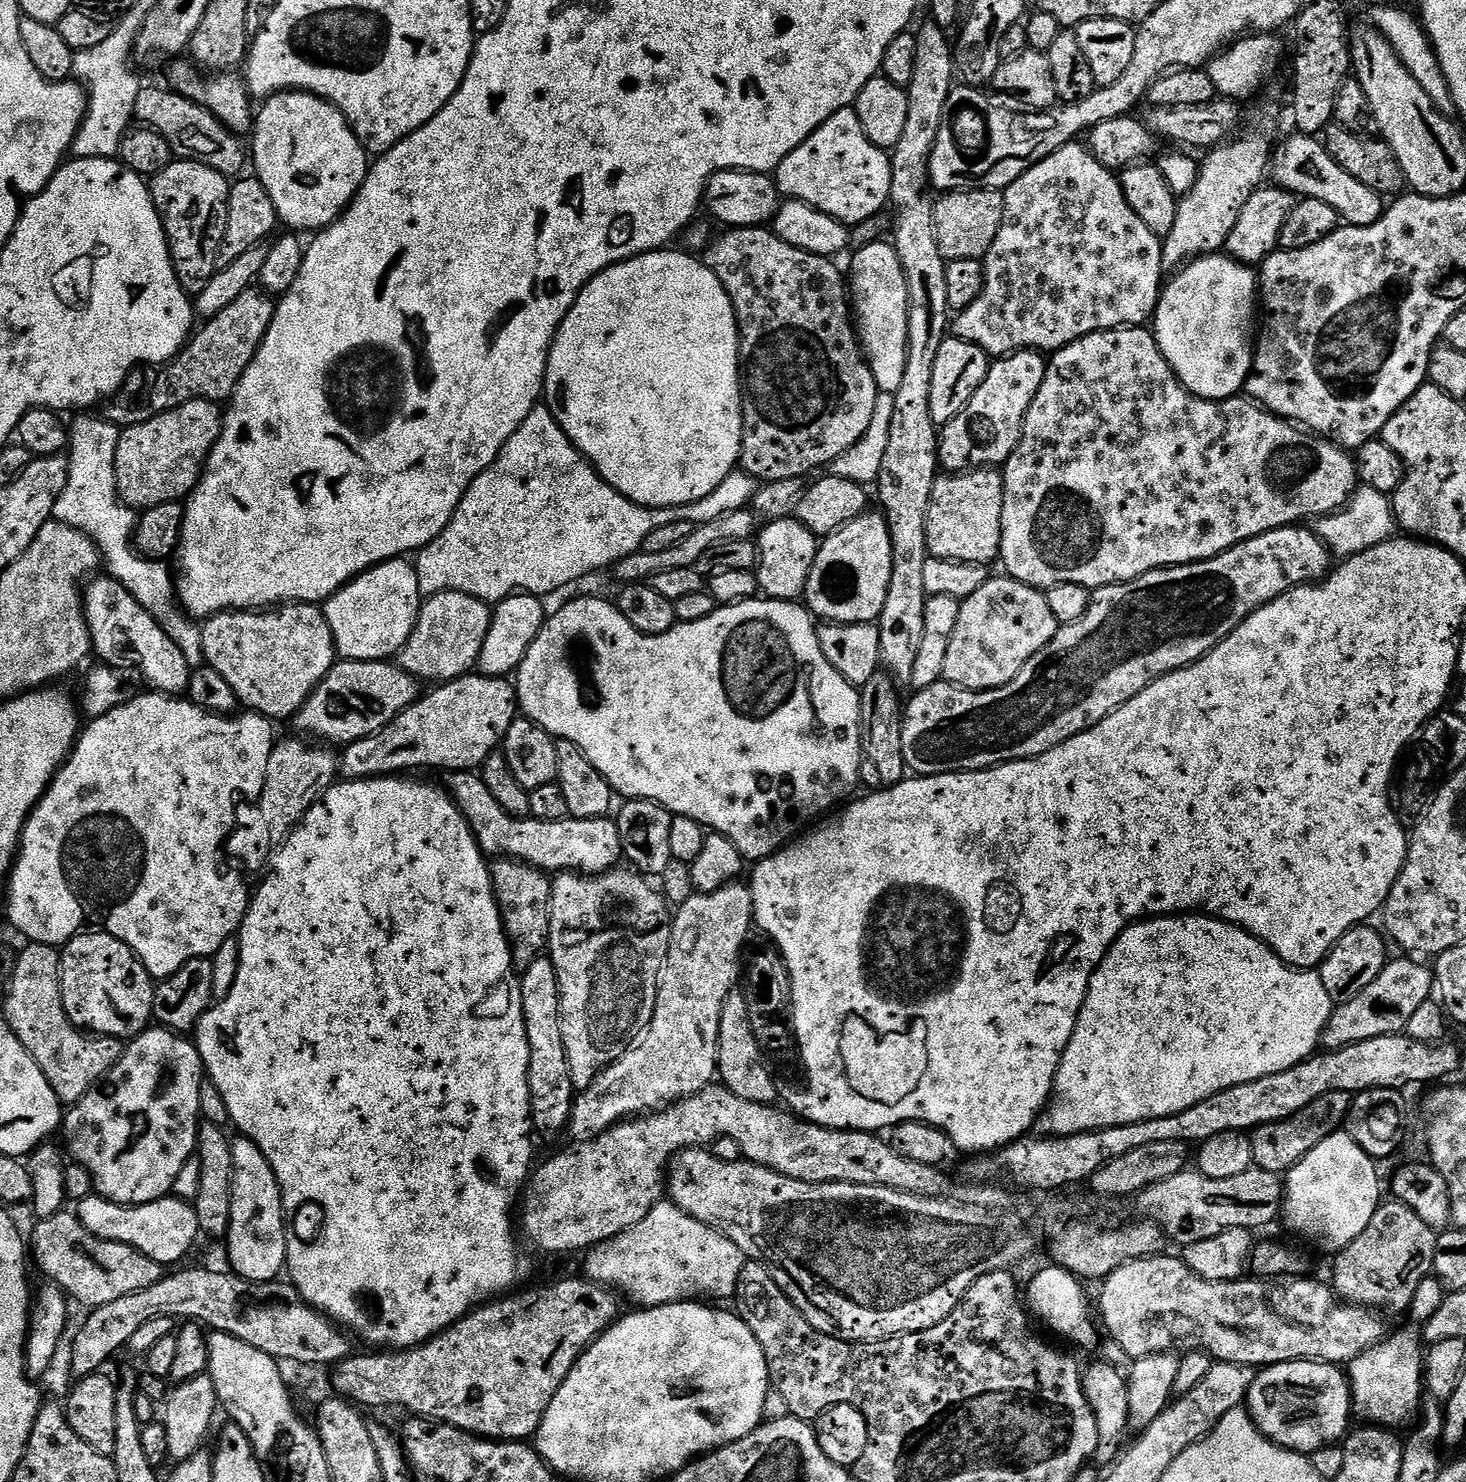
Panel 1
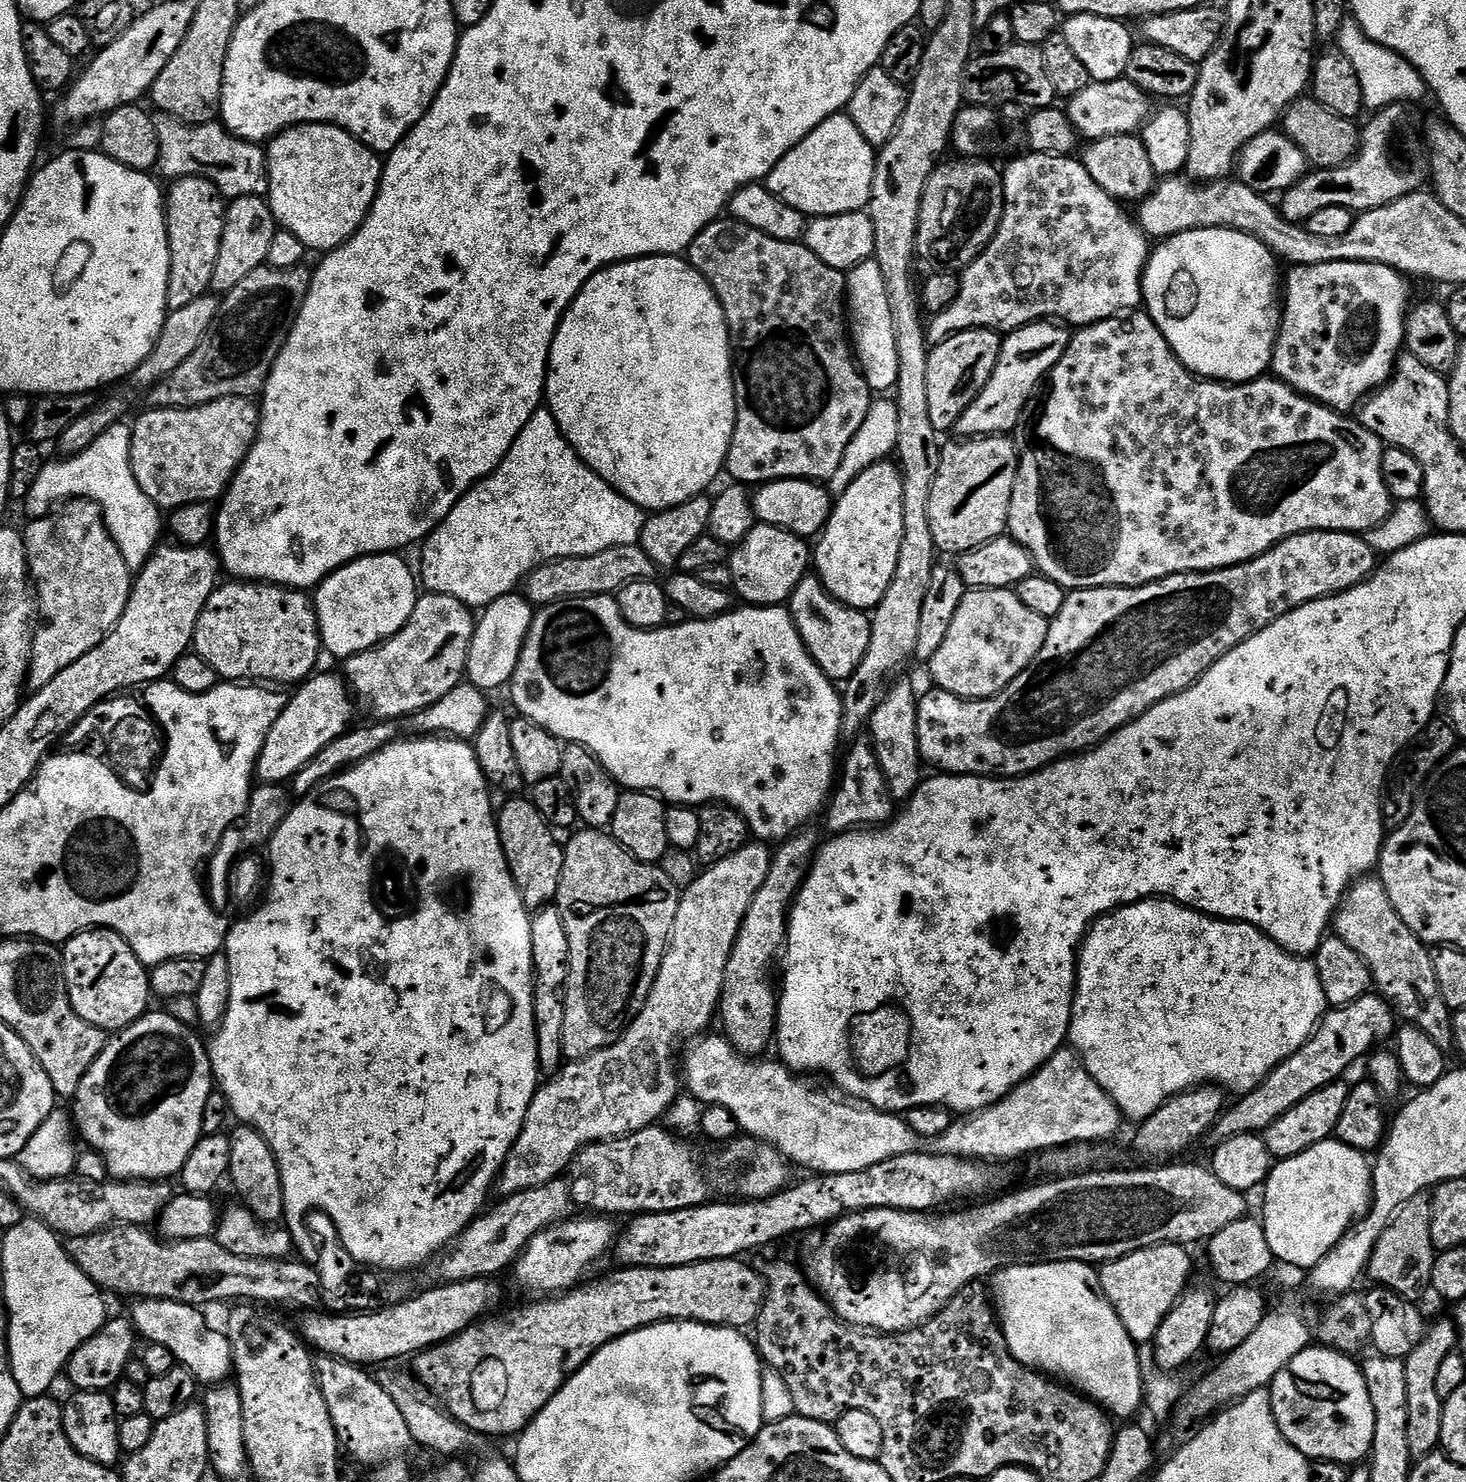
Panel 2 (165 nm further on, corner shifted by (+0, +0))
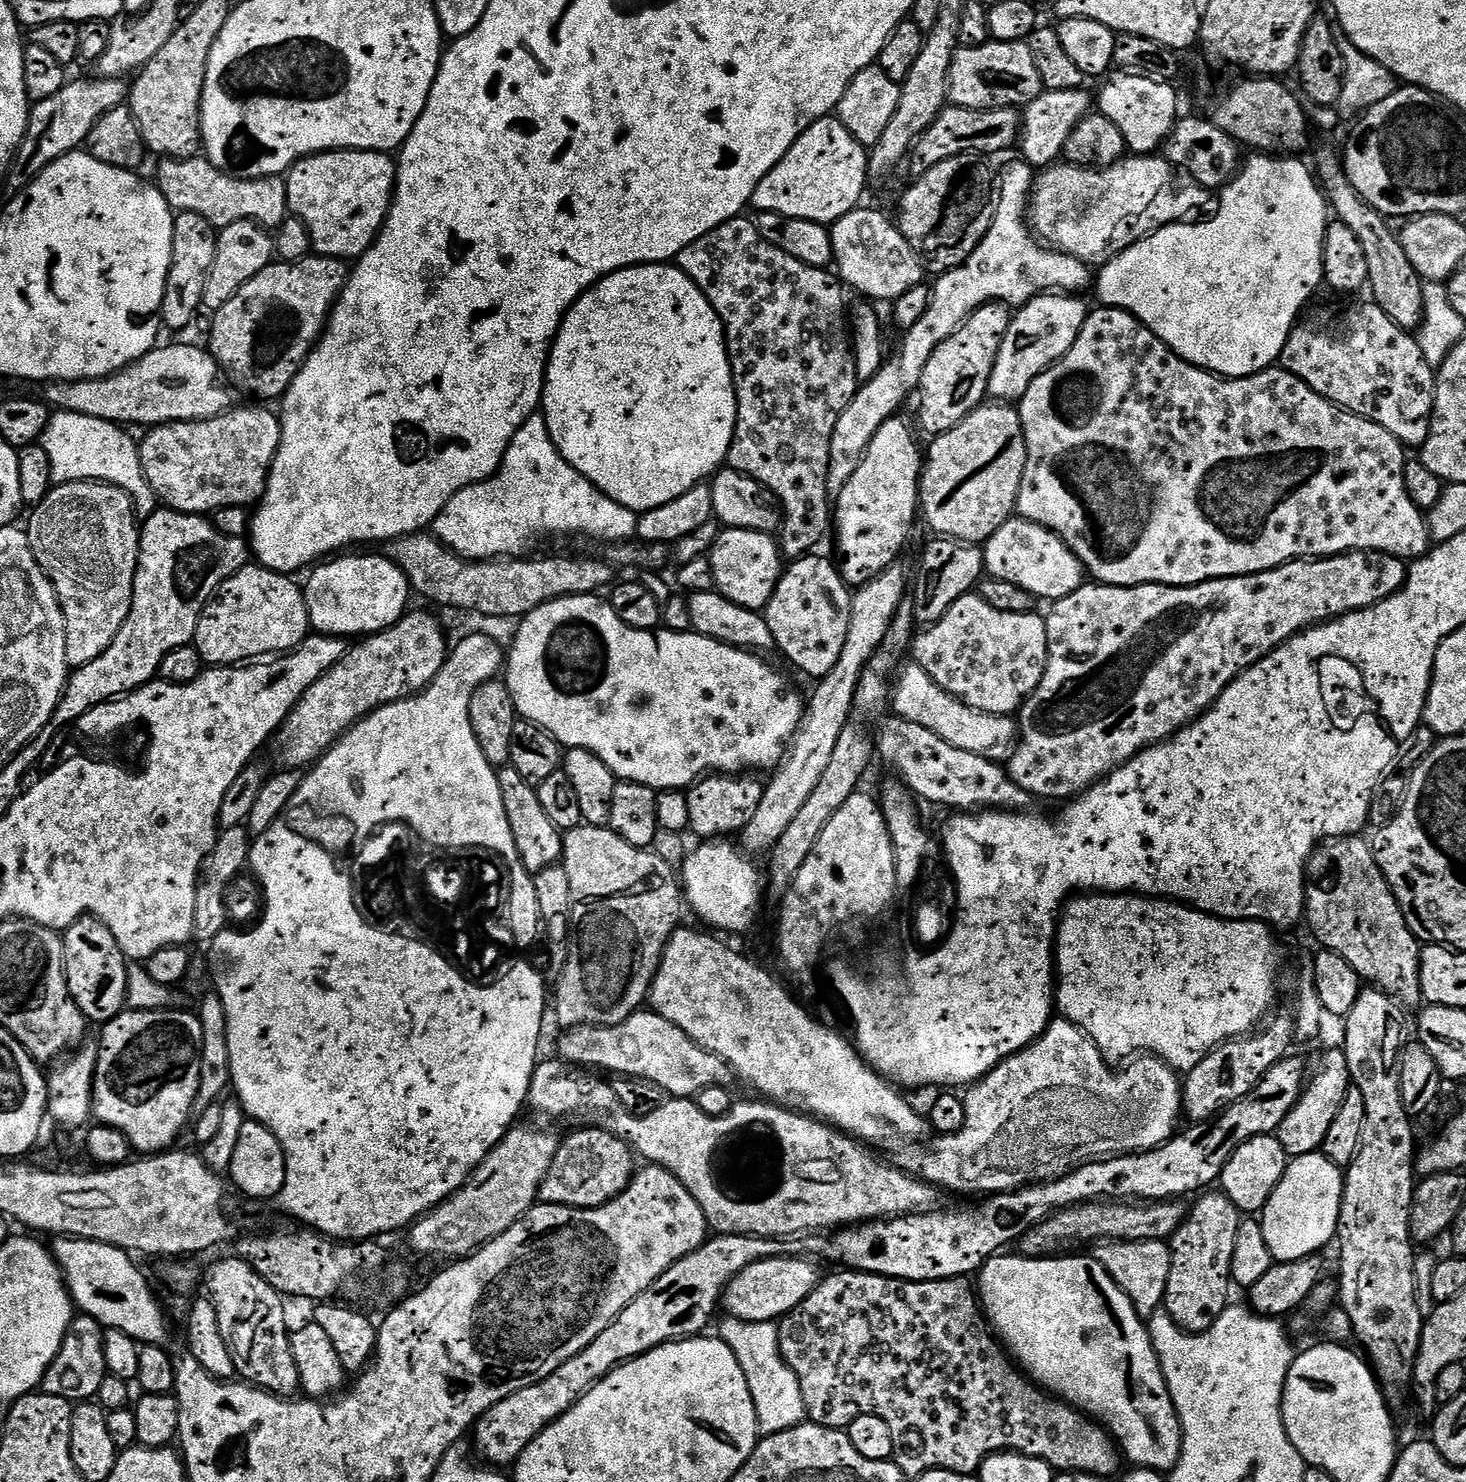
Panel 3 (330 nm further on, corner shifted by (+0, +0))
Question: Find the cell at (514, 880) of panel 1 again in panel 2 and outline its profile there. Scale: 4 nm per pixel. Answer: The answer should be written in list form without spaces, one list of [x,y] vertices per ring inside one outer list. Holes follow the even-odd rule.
[[[508,798],[503,801],[505,804],[499,805],[495,813],[496,829],[498,838],[502,846],[502,854],[506,854],[506,866],[518,886],[518,894],[522,894],[522,902],[530,910],[547,908],[553,903],[558,894],[558,886],[562,878],[562,862],[564,861],[564,844],[556,841],[557,833],[538,814],[538,806],[534,806],[528,798]]]

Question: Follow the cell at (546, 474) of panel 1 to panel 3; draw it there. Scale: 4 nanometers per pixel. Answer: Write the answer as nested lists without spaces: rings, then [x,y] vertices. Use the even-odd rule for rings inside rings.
[[[537,414],[531,416],[531,418],[521,426],[518,430],[518,434],[514,434],[514,438],[502,458],[500,469],[496,471],[489,480],[483,480],[477,484],[466,486],[458,494],[454,494],[454,498],[450,498],[450,502],[446,502],[446,506],[441,510],[436,519],[434,535],[436,539],[440,540],[451,552],[456,552],[458,555],[463,556],[465,561],[495,560],[497,558],[523,557],[525,553],[527,553],[524,551],[531,546],[532,540],[540,540],[543,536],[589,536],[592,540],[608,540],[604,542],[628,542],[636,536],[637,519],[637,513],[631,512],[626,506],[622,506],[618,502],[614,502],[606,494],[602,494],[602,490],[598,490],[581,472],[574,470],[574,466],[570,466],[570,462],[566,462],[566,458],[562,458],[558,446],[554,446],[554,442],[550,438],[550,430],[546,426],[543,415]]]

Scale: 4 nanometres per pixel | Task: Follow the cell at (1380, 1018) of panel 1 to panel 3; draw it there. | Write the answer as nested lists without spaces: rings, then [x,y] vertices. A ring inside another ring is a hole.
[[[1295,1054],[1289,1055],[1275,1064],[1257,1082],[1254,1090],[1250,1090],[1250,1094],[1246,1094],[1238,1102],[1225,1108],[1219,1116],[1207,1122],[1193,1123],[1188,1126],[1192,1128],[1186,1129],[1185,1132],[1184,1129],[1177,1131],[1176,1135],[1162,1146],[1152,1148],[1148,1152],[1131,1152],[1128,1156],[1109,1155],[1107,1158],[1073,1168],[1057,1176],[1055,1180],[1045,1180],[1042,1184],[1028,1184],[1024,1188],[1017,1188],[1014,1192],[997,1192],[989,1195],[985,1199],[988,1201],[977,1212],[972,1208],[948,1208],[945,1212],[925,1210],[913,1212],[910,1216],[897,1216],[855,1226],[844,1226],[831,1234],[804,1234],[799,1238],[780,1239],[770,1236],[743,1236],[742,1234],[713,1235],[705,1240],[702,1246],[698,1246],[698,1250],[673,1262],[651,1286],[642,1290],[642,1294],[638,1294],[638,1298],[634,1298],[634,1302],[630,1302],[630,1306],[626,1306],[626,1310],[622,1310],[622,1314],[618,1314],[618,1318],[614,1318],[614,1322],[610,1322],[610,1326],[606,1326],[606,1330],[602,1330],[602,1334],[598,1334],[598,1338],[590,1342],[590,1346],[586,1346],[586,1350],[578,1350],[578,1354],[574,1354],[570,1362],[562,1362],[562,1366],[558,1366],[558,1370],[549,1378],[535,1383],[534,1386],[523,1387],[508,1399],[503,1399],[502,1402],[491,1407],[474,1425],[476,1448],[489,1460],[487,1462],[489,1465],[515,1465],[522,1450],[526,1450],[526,1446],[530,1446],[530,1442],[534,1442],[534,1438],[542,1434],[546,1425],[552,1424],[562,1414],[566,1414],[566,1410],[575,1406],[599,1380],[605,1380],[620,1364],[638,1358],[658,1346],[669,1344],[672,1340],[689,1340],[691,1336],[701,1335],[707,1329],[704,1327],[711,1322],[716,1308],[718,1312],[721,1307],[728,1283],[742,1270],[746,1270],[746,1266],[759,1260],[768,1260],[771,1256],[782,1255],[805,1258],[825,1256],[826,1259],[833,1260],[836,1266],[858,1272],[873,1272],[895,1280],[934,1282],[950,1278],[968,1278],[979,1273],[990,1256],[1007,1249],[1004,1247],[1011,1240],[1019,1241],[1030,1226],[1040,1224],[1061,1208],[1103,1200],[1108,1202],[1176,1200],[1184,1198],[1180,1196],[1186,1195],[1187,1192],[1196,1194],[1201,1190],[1211,1189],[1219,1181],[1226,1162],[1234,1154],[1234,1150],[1238,1150],[1238,1146],[1242,1146],[1255,1136],[1270,1136],[1275,1133],[1282,1118],[1286,1118],[1286,1114],[1290,1114],[1290,1110],[1298,1102],[1305,1083],[1306,1072],[1304,1076],[1303,1062]]]

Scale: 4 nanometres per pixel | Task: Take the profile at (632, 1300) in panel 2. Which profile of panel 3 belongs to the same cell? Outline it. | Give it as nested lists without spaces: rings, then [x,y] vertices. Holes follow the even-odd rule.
[[[771,1256],[742,1270],[728,1283],[722,1308],[731,1319],[744,1322],[779,1322],[792,1313],[820,1285],[822,1272],[802,1256]]]

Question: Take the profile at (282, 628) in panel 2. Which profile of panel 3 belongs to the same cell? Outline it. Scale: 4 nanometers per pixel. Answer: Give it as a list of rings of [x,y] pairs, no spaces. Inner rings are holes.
[[[245,566],[241,572],[235,572],[221,588],[216,591],[216,595],[209,600],[208,604],[202,610],[202,614],[198,618],[198,626],[196,627],[196,639],[194,647],[200,652],[200,657],[204,659],[205,665],[208,666],[240,666],[245,662],[256,662],[261,658],[272,658],[277,654],[288,654],[300,647],[304,640],[310,634],[310,625],[308,623],[308,607],[304,601],[304,593],[301,585],[295,584],[291,575],[283,572],[271,572],[269,568],[259,566]]]

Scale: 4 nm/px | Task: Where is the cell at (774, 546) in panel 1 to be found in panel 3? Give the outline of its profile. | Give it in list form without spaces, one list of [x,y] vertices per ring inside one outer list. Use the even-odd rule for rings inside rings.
[[[724,528],[707,558],[714,570],[715,591],[746,610],[763,613],[786,567],[775,535],[758,530]]]

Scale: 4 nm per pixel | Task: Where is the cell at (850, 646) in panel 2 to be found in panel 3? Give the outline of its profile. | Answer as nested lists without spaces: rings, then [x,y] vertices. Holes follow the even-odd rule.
[[[809,554],[793,559],[785,567],[770,602],[762,613],[770,626],[778,652],[794,667],[808,676],[819,678],[834,670],[842,645],[846,642],[846,630],[850,630],[850,606],[852,592],[840,576],[840,569],[820,554]]]

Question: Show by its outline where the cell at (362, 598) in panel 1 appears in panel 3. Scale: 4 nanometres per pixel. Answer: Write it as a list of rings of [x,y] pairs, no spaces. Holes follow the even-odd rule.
[[[344,554],[339,558],[329,559],[327,562],[311,569],[311,572],[313,571],[312,577],[309,578],[308,585],[305,583],[302,588],[304,601],[308,607],[309,625],[376,624],[375,626],[387,626],[397,624],[410,608],[410,605],[408,605],[410,585],[404,571],[395,564],[395,561],[389,560],[387,555],[384,554],[380,554],[380,556],[348,555],[352,554]]]

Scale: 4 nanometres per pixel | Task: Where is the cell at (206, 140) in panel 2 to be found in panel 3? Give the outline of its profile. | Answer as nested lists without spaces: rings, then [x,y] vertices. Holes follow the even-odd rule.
[[[203,155],[191,156],[188,160],[161,159],[156,168],[154,183],[166,198],[173,213],[200,214],[219,230],[230,222],[255,220],[262,228],[275,230],[288,217],[288,181],[284,176],[267,176],[257,180],[234,178],[218,170]]]

